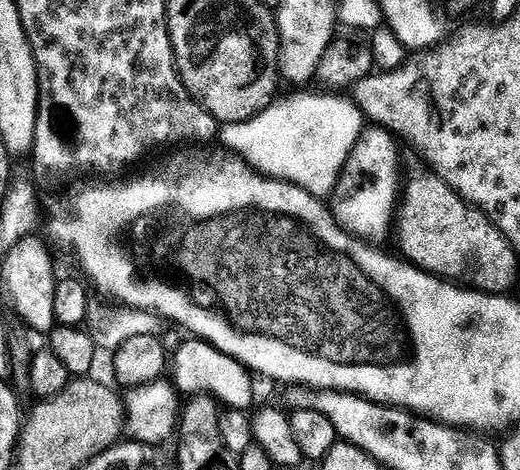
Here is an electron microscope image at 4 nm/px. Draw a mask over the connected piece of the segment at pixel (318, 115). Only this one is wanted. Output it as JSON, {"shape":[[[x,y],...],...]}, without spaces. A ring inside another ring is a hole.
{"shape":[[[289,97],[280,101],[250,121],[224,126],[220,144],[234,149],[238,158],[263,177],[298,185],[312,197],[332,198],[357,141],[367,129],[365,114],[349,97]]]}

